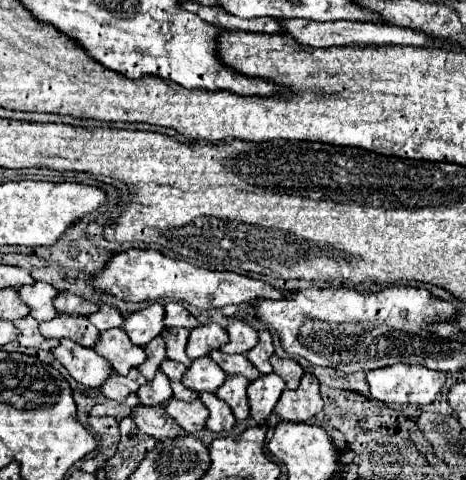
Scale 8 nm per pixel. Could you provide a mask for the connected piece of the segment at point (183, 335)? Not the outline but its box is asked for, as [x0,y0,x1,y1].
[161,328,191,368]

